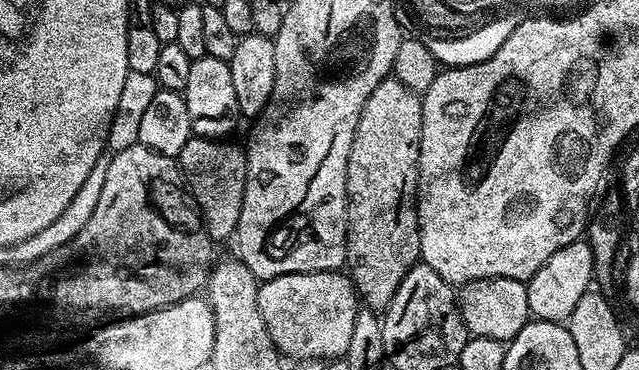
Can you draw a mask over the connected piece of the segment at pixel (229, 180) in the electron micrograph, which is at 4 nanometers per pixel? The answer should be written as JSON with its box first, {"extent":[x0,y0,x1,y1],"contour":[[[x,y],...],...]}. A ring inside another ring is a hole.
{"extent":[177,135,247,241],"contour":[[[192,135],[178,154],[177,163],[185,177],[186,187],[195,195],[194,203],[212,241],[231,240],[241,218],[241,202],[245,198],[247,154],[230,139],[210,140]],[[199,203],[199,204],[198,204]]]}

